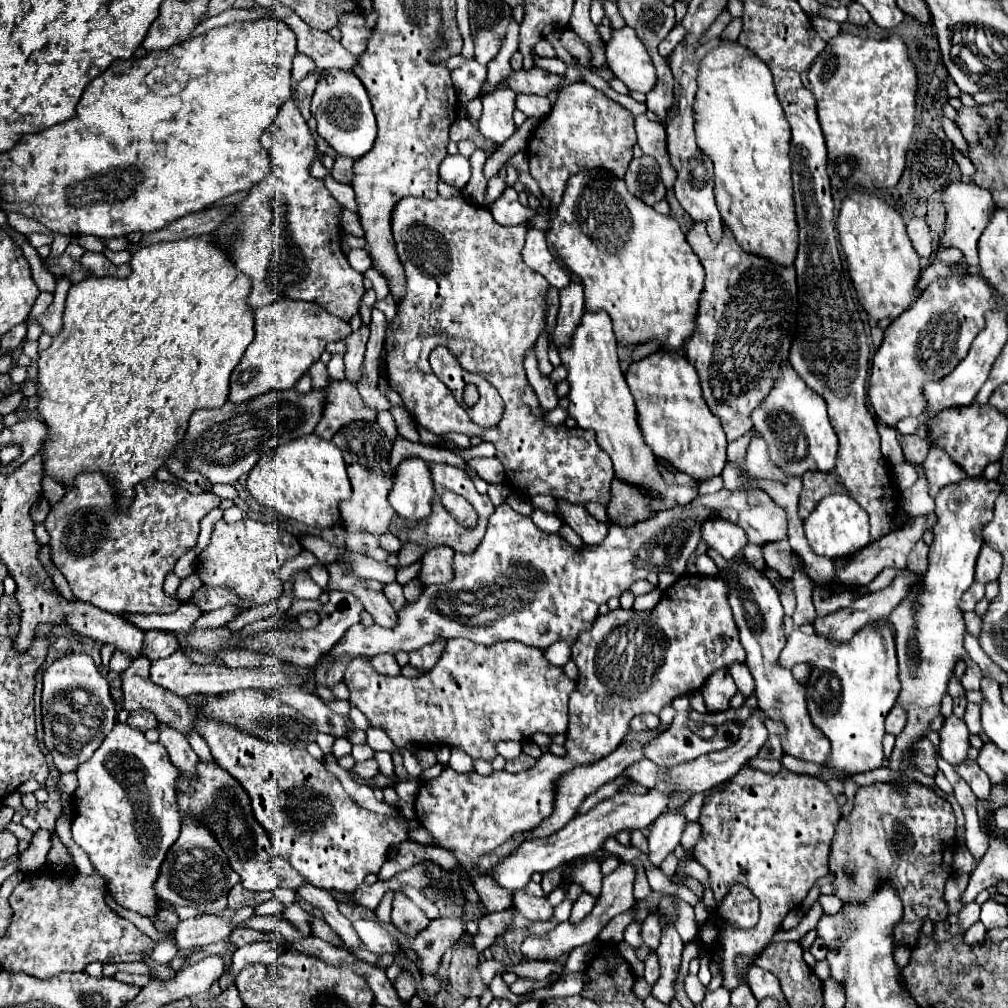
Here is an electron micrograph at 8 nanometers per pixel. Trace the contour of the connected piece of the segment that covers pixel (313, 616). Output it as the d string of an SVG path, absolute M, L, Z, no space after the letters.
M315 612L301 613L296 617L299 625L305 629L315 628L319 623L319 616Z

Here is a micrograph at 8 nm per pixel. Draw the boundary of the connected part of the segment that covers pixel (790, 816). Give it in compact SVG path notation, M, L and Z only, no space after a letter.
M744 766L728 784L724 790L712 794L702 808L700 824L702 824L702 840L696 844L694 858L710 872L710 886L716 896L716 904L726 896L728 888L732 884L744 884L748 886L754 896L760 900L760 922L754 930L738 930L732 926L726 926L722 930L722 948L724 948L724 988L734 992L738 986L746 984L740 978L736 958L740 956L756 956L768 946L772 936L778 932L780 922L790 910L800 908L804 898L808 896L810 888L816 884L818 878L824 878L828 874L828 854L834 838L836 824L840 820L840 806L836 802L836 796L830 792L830 788L814 778L814 776L802 776L792 774L782 768L778 776L764 774L760 770L754 770L750 766Z

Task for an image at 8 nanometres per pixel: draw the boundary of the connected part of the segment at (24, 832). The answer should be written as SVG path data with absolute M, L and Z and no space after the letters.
M10 822L8 824L8 830L18 838L18 840L26 840L26 842L32 842L32 836L34 836L34 832L30 832L28 828L24 828L22 824L14 824L14 822Z

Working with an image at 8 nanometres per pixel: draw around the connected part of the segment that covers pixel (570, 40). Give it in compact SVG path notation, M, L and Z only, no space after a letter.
M564 30L560 36L560 42L562 42L562 46L578 60L578 62L582 62L584 66L588 66L590 68L590 58L588 58L588 50L586 50L586 44L572 32L572 30Z

